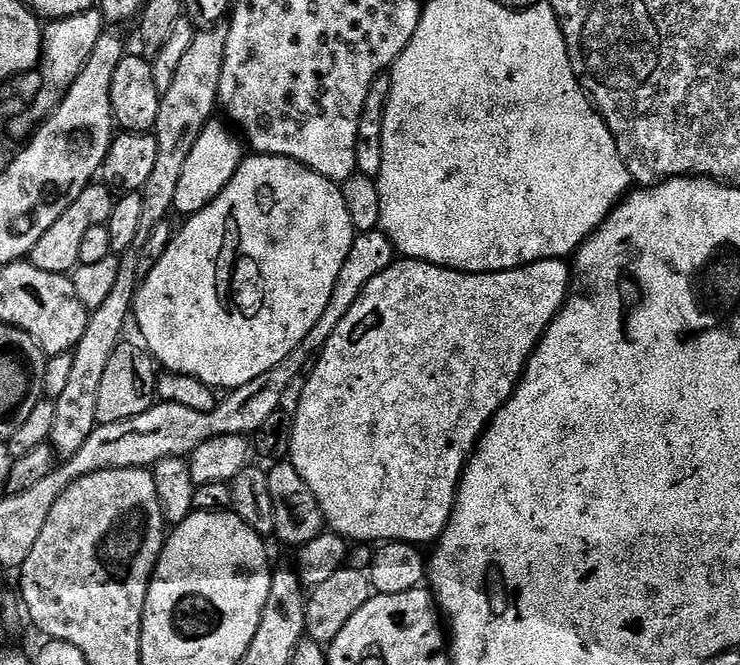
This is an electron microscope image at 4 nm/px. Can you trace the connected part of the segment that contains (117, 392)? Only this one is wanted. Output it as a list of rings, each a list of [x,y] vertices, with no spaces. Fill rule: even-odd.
[[[121,339],[112,347],[102,366],[102,374],[98,374],[98,390],[94,390],[92,411],[92,419],[96,424],[118,422],[118,418],[130,418],[130,414],[138,414],[138,410],[150,410],[150,406],[158,402],[162,389],[161,370],[139,342],[127,339]]]

